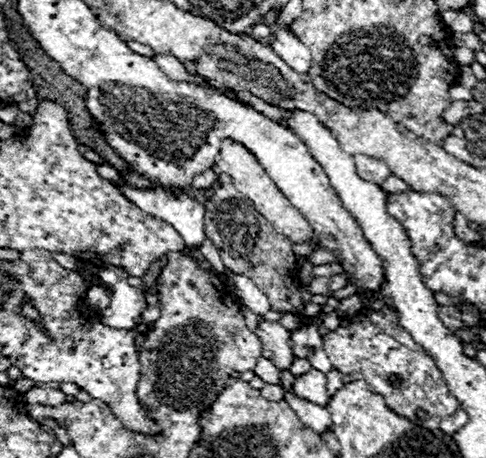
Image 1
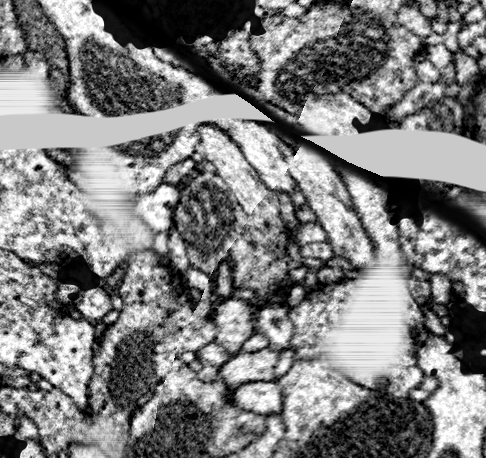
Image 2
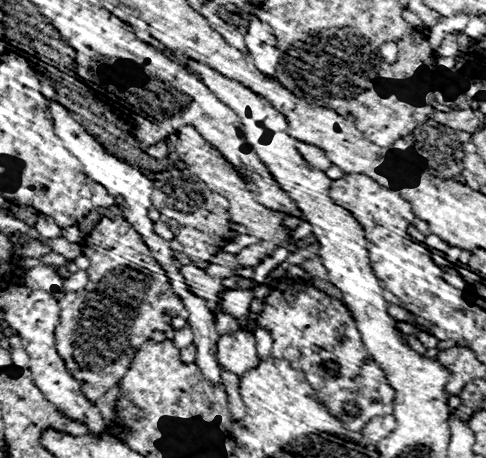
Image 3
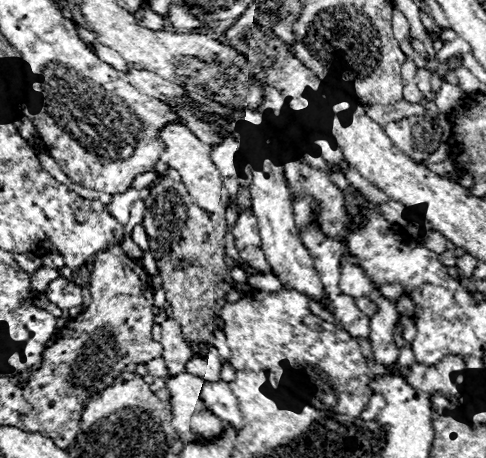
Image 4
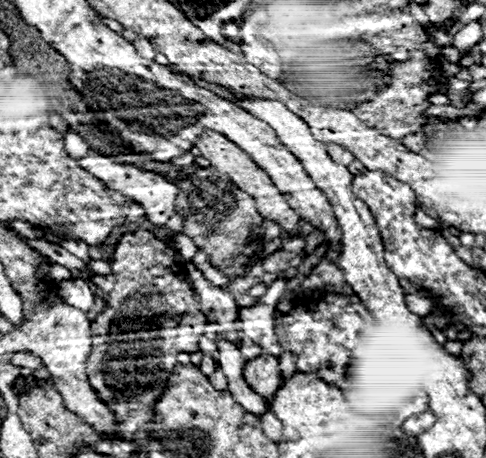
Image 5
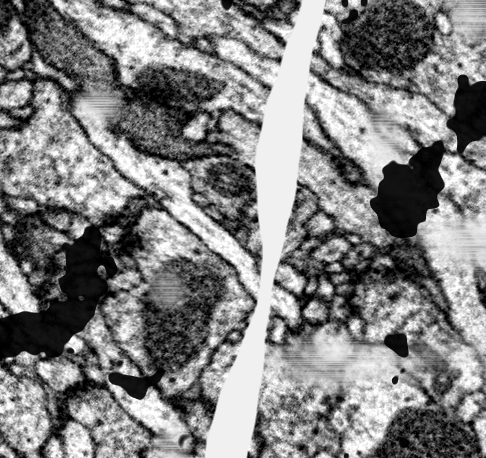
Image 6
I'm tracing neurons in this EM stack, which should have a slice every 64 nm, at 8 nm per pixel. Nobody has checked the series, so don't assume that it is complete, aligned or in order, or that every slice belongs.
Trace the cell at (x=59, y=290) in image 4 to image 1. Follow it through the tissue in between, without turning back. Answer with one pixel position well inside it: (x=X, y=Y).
(x=129, y=302)

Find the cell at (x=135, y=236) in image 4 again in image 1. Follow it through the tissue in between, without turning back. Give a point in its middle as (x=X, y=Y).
(x=210, y=253)

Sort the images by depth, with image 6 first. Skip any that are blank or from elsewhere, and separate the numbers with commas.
6, 3, 5, 1, 2, 4

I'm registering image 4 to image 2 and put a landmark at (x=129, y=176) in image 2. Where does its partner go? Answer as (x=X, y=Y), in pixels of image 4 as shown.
(x=99, y=173)

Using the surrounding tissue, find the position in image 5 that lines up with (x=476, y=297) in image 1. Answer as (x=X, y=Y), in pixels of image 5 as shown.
(x=436, y=283)

